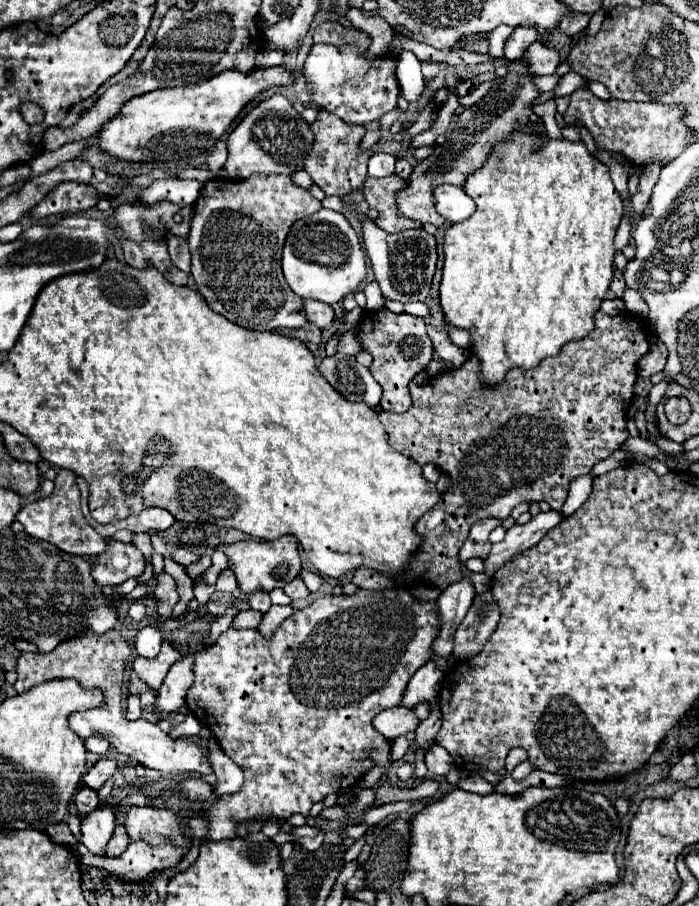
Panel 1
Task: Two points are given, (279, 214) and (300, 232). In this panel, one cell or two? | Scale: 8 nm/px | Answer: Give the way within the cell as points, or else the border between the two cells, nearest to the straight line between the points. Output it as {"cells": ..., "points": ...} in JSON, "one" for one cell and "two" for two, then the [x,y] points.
{"cells":"two","points":[[302,299],[289,288],[289,284],[287,284],[283,276],[281,266],[283,246],[291,226],[297,220],[312,216],[322,208]]}

